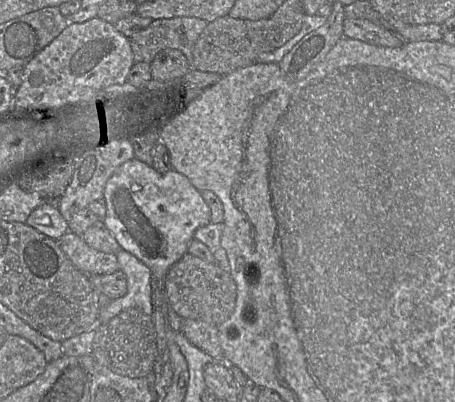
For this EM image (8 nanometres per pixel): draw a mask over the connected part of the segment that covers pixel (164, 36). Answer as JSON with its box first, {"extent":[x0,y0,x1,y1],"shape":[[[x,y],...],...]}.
{"extent":[129,17,208,67],"shape":[[[196,17],[153,20],[145,29],[129,38],[134,61],[151,63],[164,49],[180,50],[193,67],[193,47],[208,22]]]}

